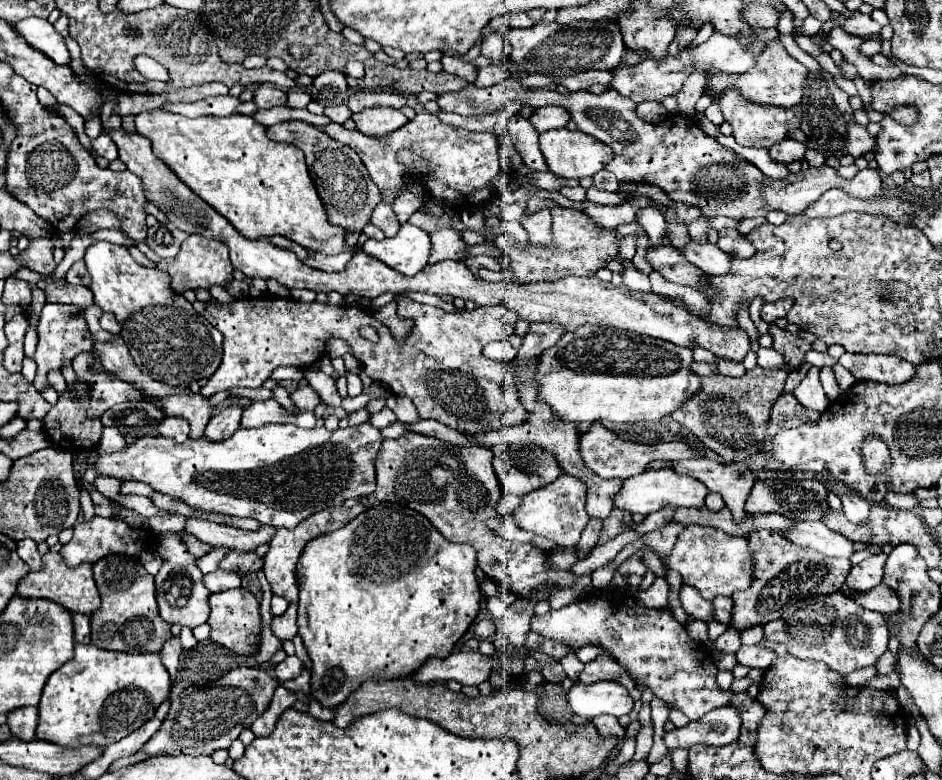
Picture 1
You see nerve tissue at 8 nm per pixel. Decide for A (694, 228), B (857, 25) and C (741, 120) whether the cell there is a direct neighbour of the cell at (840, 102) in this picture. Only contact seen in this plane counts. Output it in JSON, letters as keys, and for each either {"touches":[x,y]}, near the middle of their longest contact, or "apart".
{"A":"apart","B":"apart","C":{"touches":[801,115]}}

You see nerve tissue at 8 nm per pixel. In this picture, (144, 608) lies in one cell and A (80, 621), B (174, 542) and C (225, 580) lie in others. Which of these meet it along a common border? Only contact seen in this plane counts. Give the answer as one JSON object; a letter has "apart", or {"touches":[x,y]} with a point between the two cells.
{"A":{"touches":[90,628]},"B":{"touches":[157,603]},"C":"apart"}

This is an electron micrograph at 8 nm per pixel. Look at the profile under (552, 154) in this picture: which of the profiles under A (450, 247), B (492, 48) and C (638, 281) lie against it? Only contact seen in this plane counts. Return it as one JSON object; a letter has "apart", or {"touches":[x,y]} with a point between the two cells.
{"A":"apart","B":"apart","C":"apart"}

